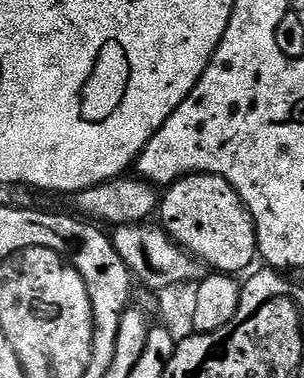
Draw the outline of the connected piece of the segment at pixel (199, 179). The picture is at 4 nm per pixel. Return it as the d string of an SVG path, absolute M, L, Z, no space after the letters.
M188 175L165 188L160 226L175 243L218 273L239 273L258 255L254 219L242 198L219 175Z

